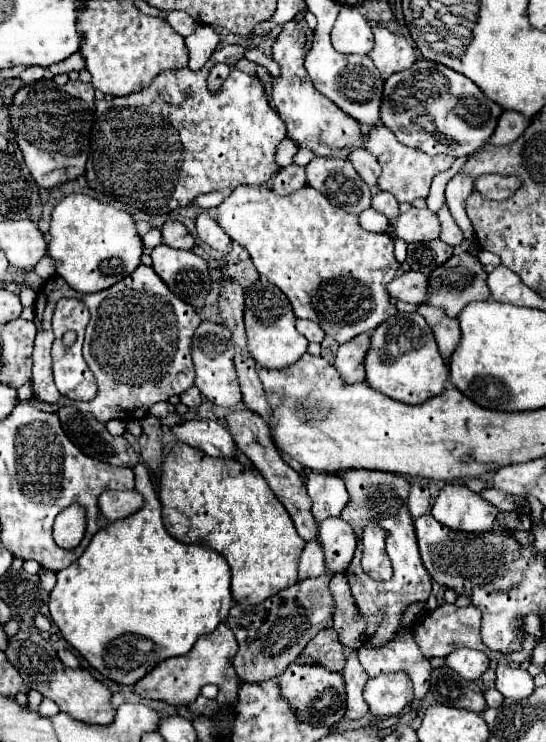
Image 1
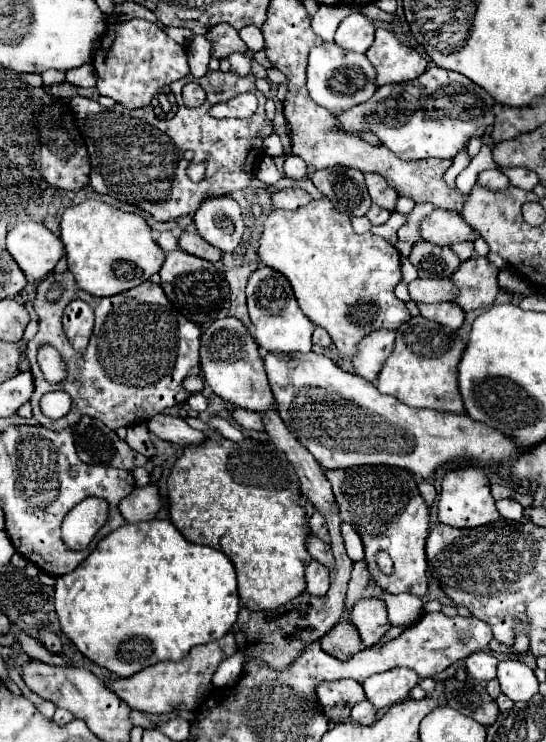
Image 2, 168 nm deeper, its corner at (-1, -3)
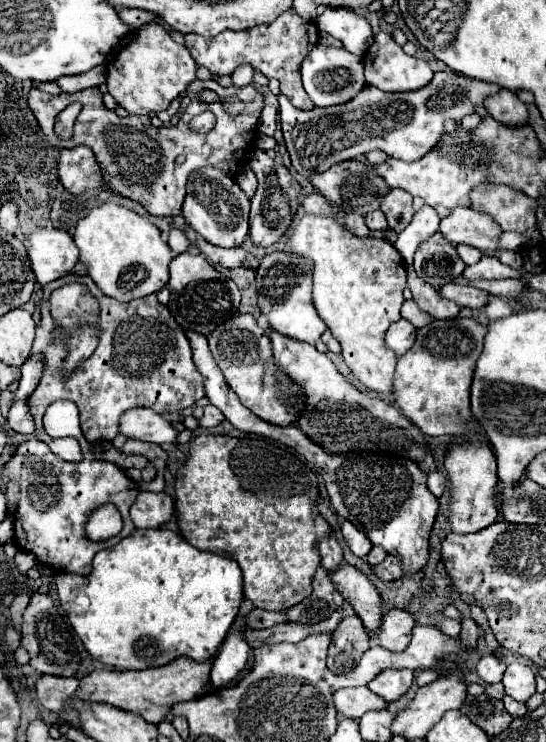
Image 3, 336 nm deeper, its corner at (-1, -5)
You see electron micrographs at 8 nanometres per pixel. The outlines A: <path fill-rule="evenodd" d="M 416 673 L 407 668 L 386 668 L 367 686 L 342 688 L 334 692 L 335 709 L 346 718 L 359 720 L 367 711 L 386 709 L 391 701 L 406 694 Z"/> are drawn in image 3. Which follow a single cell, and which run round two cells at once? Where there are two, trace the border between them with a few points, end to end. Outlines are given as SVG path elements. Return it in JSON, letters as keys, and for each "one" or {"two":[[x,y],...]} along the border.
{"A":{"two":[[367,685],[377,694],[388,703]]}}

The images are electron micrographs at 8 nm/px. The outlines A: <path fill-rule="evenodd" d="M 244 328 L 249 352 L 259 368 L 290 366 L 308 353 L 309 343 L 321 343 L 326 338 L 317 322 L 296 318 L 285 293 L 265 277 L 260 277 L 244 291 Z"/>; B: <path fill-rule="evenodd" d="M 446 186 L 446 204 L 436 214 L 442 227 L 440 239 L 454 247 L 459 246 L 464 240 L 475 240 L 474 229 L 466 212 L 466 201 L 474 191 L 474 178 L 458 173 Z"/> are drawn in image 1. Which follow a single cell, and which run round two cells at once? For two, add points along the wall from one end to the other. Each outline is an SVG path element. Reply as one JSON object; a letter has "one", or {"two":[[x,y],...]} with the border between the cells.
{"A":{"two":[[297,318],[295,320],[295,327],[309,342]]},"B":{"two":[[447,204],[450,214],[462,232],[464,239]]}}

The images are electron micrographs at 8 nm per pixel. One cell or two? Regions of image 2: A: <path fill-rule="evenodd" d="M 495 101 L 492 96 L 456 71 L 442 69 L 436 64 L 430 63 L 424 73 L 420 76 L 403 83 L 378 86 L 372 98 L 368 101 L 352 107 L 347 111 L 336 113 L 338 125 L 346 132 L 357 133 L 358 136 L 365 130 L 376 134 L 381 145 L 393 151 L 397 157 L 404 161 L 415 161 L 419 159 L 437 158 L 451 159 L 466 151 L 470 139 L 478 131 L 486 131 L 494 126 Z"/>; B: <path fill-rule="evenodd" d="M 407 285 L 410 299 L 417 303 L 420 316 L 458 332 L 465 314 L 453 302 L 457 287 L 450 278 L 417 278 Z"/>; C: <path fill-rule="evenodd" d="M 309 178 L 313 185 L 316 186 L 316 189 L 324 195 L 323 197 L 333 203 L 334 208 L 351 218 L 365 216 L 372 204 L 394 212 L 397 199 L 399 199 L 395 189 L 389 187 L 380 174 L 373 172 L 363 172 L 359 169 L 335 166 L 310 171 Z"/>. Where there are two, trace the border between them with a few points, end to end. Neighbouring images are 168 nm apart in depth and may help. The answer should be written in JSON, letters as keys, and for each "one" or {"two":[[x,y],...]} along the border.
{"A":"one","B":{"two":[[452,302],[434,302],[417,303]]},"C":{"two":[[363,172],[364,184],[373,203]]}}

